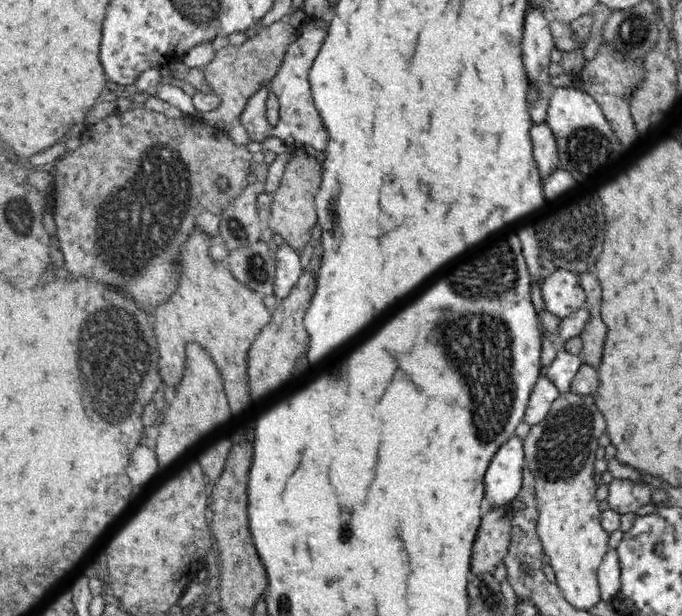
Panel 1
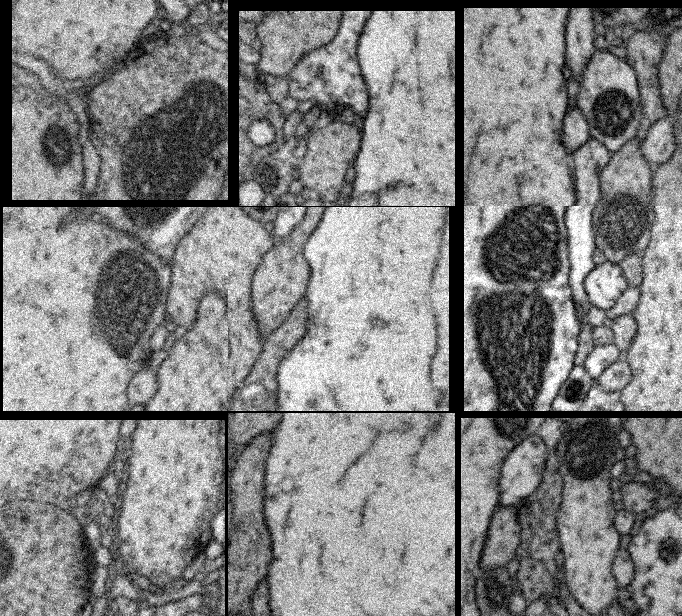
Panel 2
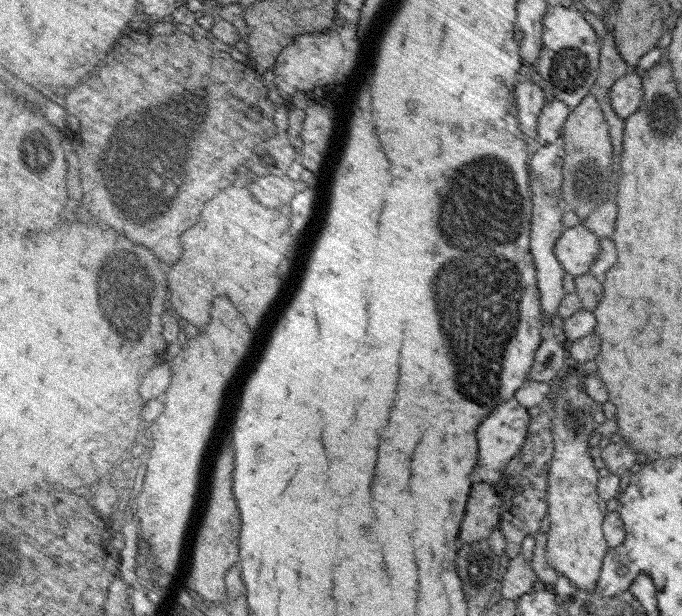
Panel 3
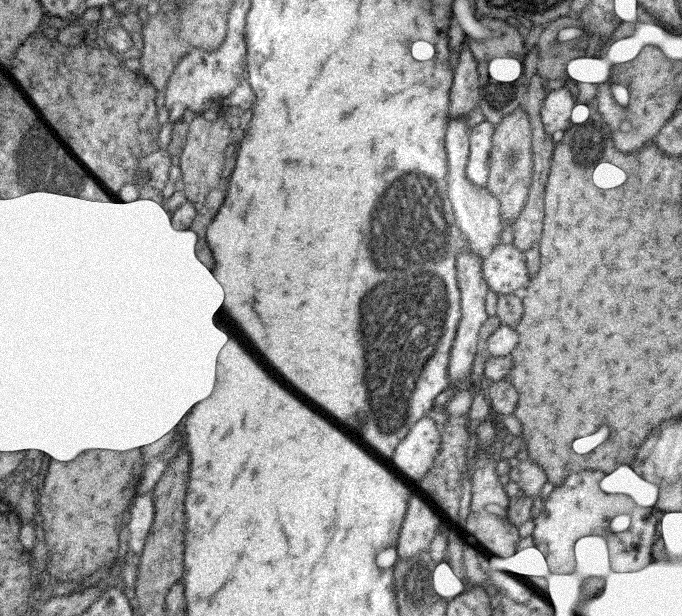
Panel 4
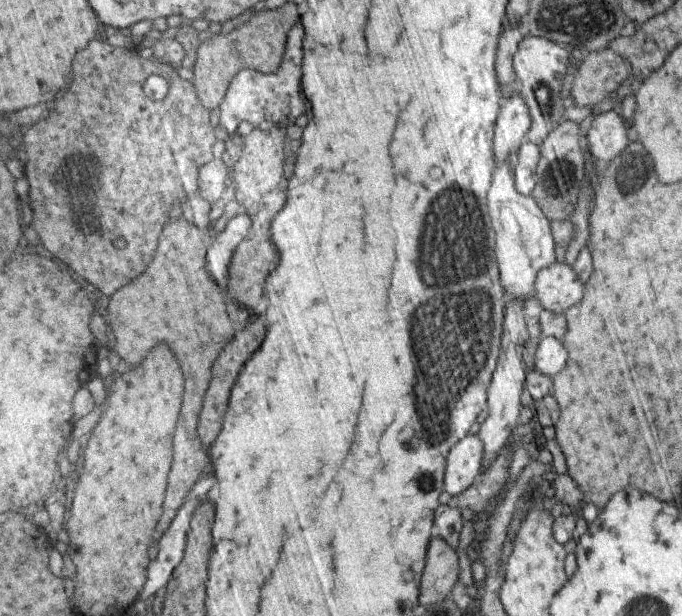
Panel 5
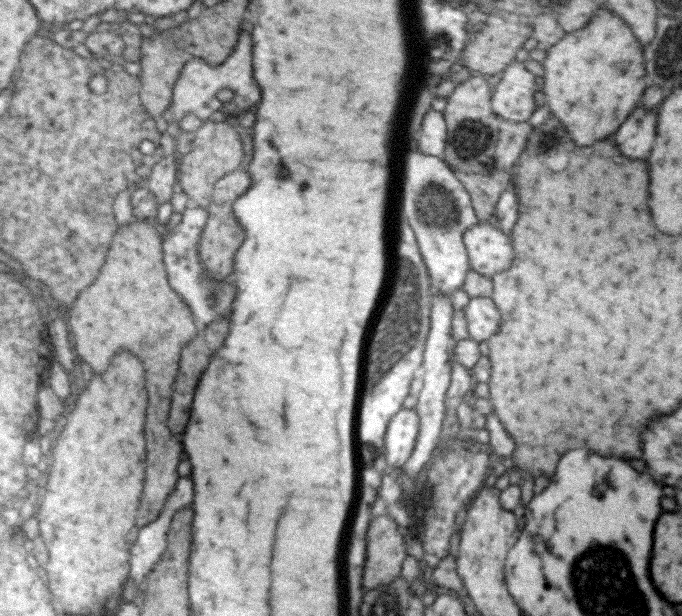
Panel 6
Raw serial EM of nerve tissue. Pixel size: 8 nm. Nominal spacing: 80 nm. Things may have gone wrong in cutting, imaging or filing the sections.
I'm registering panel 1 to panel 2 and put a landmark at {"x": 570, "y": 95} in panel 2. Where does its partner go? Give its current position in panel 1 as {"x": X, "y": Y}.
{"x": 536, "y": 130}

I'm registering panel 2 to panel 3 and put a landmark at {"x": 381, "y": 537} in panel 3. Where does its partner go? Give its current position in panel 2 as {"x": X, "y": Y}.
{"x": 398, "y": 566}

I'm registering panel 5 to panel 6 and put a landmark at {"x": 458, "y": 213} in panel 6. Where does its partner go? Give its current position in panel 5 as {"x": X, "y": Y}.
{"x": 538, "y": 248}

